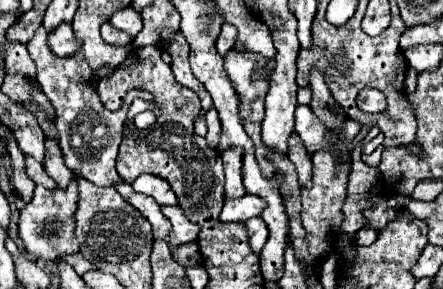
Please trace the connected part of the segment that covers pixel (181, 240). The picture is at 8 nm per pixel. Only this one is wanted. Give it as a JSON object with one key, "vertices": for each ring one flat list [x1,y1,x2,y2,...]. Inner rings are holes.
{"vertices":[[161,206,163,214,171,220,171,234,169,234,169,244,171,246,181,246,181,244,187,244,187,242,193,242,197,240,197,234,199,234,199,226,189,222,181,208,179,206]]}

